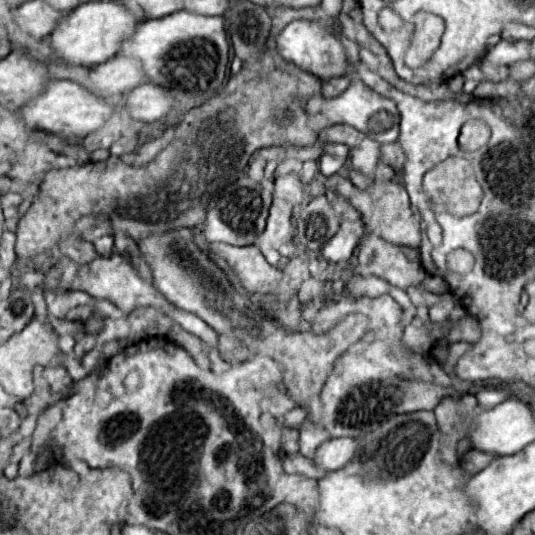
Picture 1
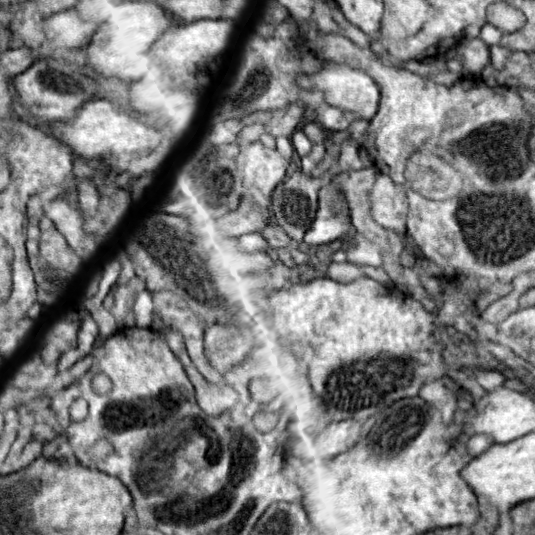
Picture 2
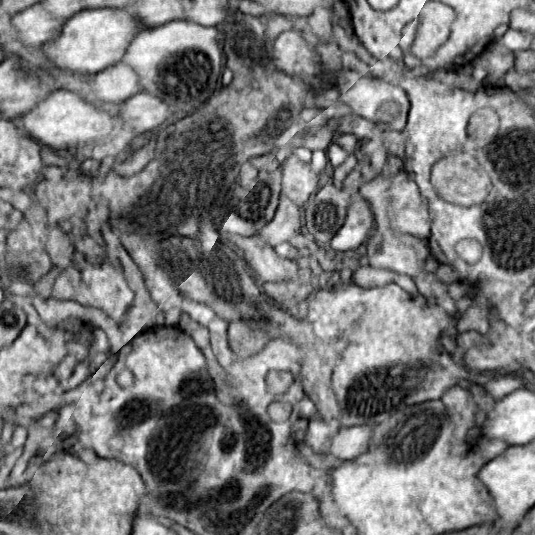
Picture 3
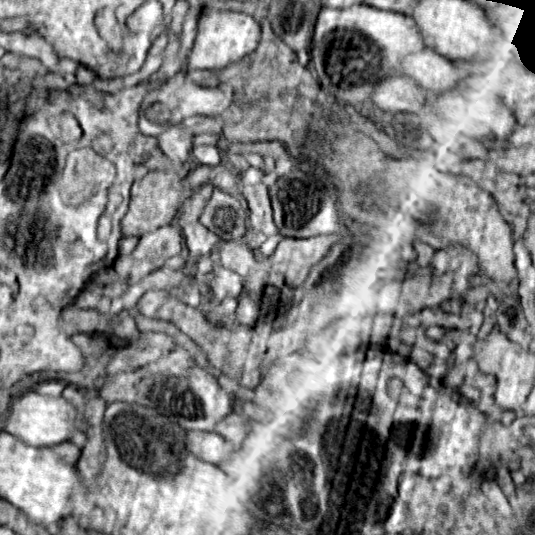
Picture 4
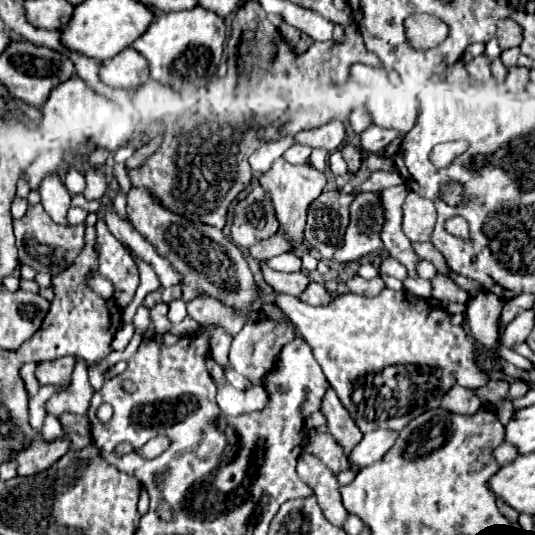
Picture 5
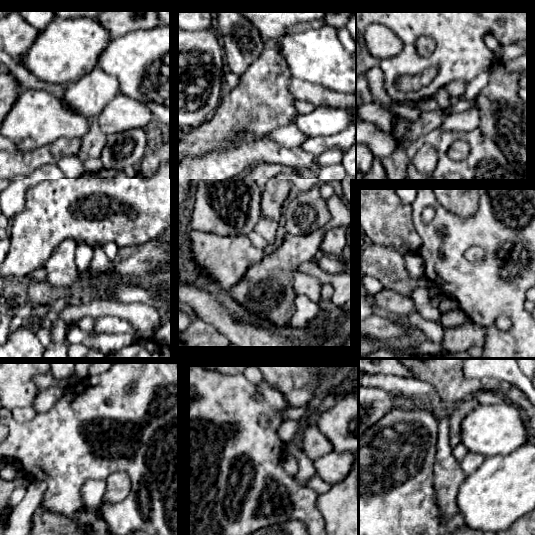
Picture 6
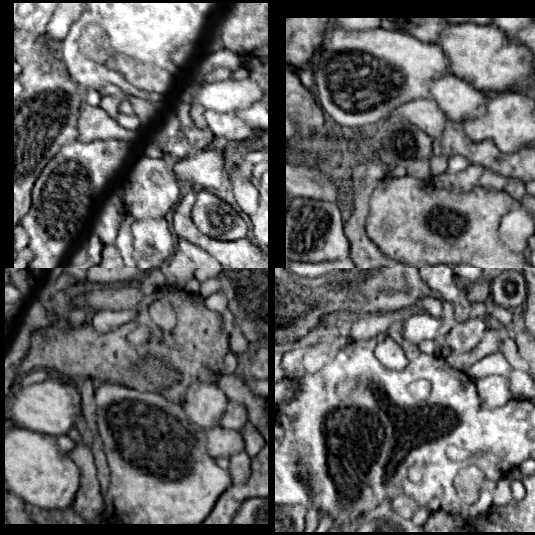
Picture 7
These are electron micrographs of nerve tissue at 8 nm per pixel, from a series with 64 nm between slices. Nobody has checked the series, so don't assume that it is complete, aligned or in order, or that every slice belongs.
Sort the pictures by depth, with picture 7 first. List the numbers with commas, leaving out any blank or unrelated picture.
7, 6, 4, 1, 3, 2, 5

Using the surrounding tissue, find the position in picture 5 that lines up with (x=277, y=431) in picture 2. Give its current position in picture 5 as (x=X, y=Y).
(x=293, y=430)

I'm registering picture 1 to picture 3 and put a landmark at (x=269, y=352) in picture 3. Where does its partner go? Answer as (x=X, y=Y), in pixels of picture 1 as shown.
(x=261, y=362)

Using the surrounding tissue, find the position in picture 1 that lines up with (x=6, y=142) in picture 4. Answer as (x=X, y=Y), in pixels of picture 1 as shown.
(x=533, y=150)

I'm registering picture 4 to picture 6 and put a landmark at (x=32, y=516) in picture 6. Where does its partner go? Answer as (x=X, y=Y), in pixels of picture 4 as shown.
(x=495, y=517)

